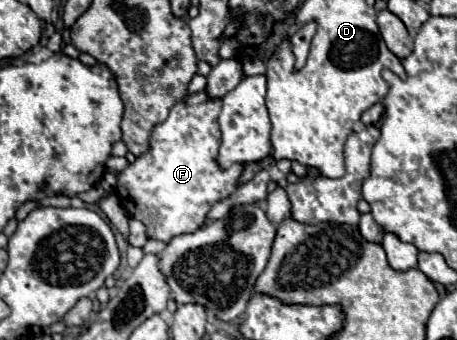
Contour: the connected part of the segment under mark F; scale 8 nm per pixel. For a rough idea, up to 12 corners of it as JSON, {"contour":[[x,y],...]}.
{"contour":[[187,93],[115,193],[149,239],[203,227],[235,191],[219,97]]}

